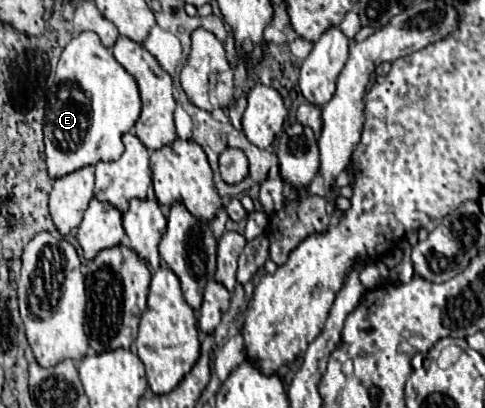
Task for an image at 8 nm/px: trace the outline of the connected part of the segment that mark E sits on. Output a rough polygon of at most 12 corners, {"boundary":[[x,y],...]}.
{"boundary":[[94,33],[56,67],[44,117],[52,181],[116,161],[138,85]]}

